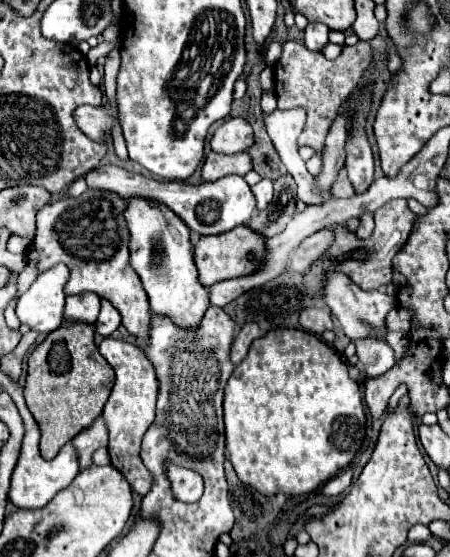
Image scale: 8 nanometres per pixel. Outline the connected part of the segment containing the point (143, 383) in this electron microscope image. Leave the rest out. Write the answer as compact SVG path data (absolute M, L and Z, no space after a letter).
M105 338L99 346L99 352L115 370L115 384L111 388L109 400L103 410L103 418L109 428L111 464L127 478L133 492L143 496L145 492L149 492L149 486L153 486L153 474L145 470L139 450L141 450L143 434L155 420L155 400L157 400L155 370L139 346L123 342L123 340Z

